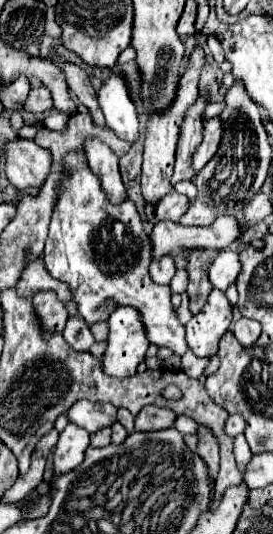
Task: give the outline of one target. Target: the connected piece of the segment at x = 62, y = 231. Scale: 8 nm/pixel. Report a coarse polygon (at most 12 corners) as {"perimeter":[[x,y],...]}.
{"perimeter":[[81,151],[63,157],[43,261],[79,315],[143,315],[185,355],[169,287],[131,199],[111,203]]}

